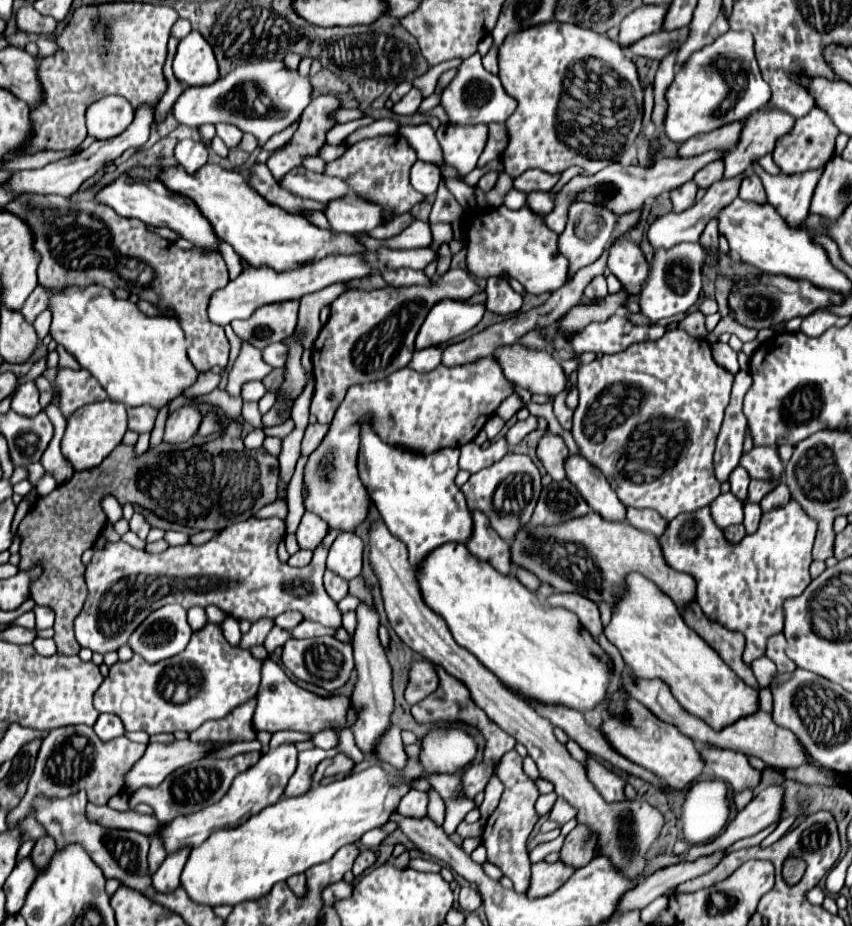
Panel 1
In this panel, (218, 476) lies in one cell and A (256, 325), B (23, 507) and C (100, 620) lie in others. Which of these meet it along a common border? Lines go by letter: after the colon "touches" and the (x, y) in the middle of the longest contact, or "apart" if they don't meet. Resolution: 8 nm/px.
A: apart
B: touches (22, 519)
C: touches (81, 609)

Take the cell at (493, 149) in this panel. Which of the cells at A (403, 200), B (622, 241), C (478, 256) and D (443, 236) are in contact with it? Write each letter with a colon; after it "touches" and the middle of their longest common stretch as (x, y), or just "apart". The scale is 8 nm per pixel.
A: apart
B: apart
C: apart
D: apart

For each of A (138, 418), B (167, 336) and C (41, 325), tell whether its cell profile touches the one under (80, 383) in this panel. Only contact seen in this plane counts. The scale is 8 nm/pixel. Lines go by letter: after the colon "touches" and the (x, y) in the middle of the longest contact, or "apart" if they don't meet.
A: apart
B: touches (96, 379)
C: apart

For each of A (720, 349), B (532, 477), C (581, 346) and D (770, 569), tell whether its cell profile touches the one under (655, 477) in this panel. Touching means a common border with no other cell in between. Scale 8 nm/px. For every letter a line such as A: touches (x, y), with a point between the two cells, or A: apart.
A: touches (718, 363)
B: apart
C: touches (625, 349)
D: touches (688, 511)

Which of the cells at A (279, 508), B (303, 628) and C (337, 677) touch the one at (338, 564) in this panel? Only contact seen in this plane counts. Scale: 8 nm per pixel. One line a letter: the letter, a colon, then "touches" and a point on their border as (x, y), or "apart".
A: apart
B: apart
C: apart

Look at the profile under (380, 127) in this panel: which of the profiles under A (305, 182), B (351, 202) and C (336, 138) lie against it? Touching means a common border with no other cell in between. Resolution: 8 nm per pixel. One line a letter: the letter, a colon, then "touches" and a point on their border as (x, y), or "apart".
A: apart
B: apart
C: touches (357, 129)

